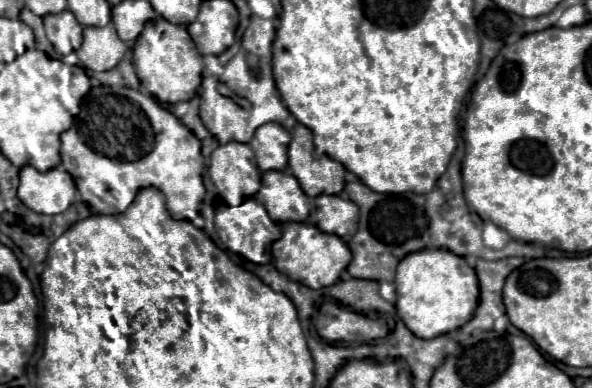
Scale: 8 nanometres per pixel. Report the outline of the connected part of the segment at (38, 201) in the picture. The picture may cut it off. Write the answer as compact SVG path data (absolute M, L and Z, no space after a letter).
M32 166L20 170L18 198L38 214L60 214L74 202L76 184L62 166L38 172Z

